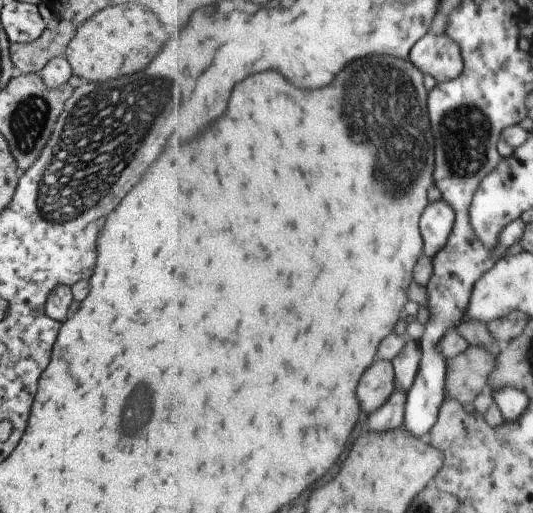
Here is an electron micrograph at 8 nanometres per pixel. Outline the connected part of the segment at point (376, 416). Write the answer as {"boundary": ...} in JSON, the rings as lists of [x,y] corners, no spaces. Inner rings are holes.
{"boundary":[[[398,388],[380,410],[368,415],[368,430],[383,432],[401,428],[405,423],[407,395]]]}

